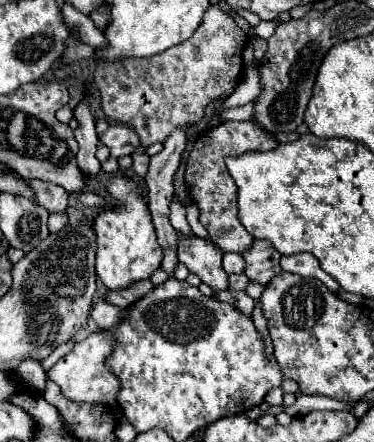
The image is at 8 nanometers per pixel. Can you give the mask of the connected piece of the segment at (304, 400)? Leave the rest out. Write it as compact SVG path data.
M299 395L295 405L287 407L285 413L289 415L303 415L315 409L339 409L339 411L347 411L351 407L351 403L343 403L343 401L335 401L323 395Z

